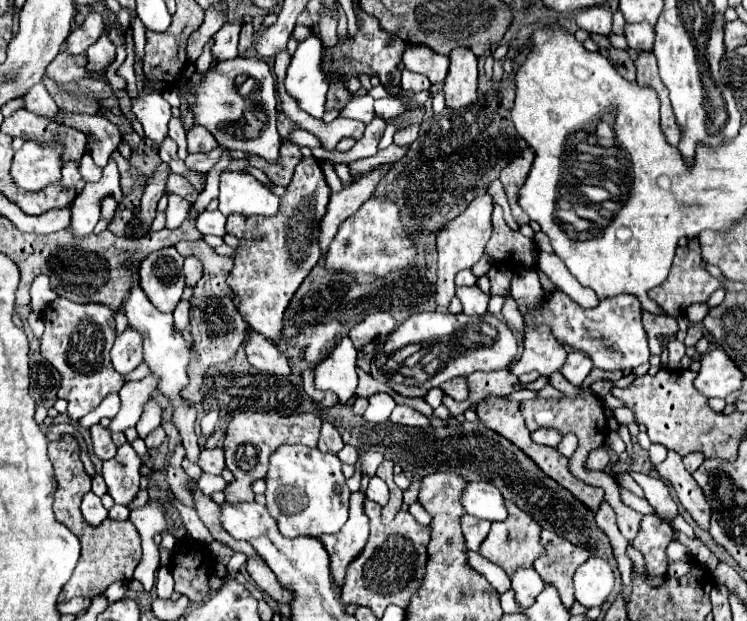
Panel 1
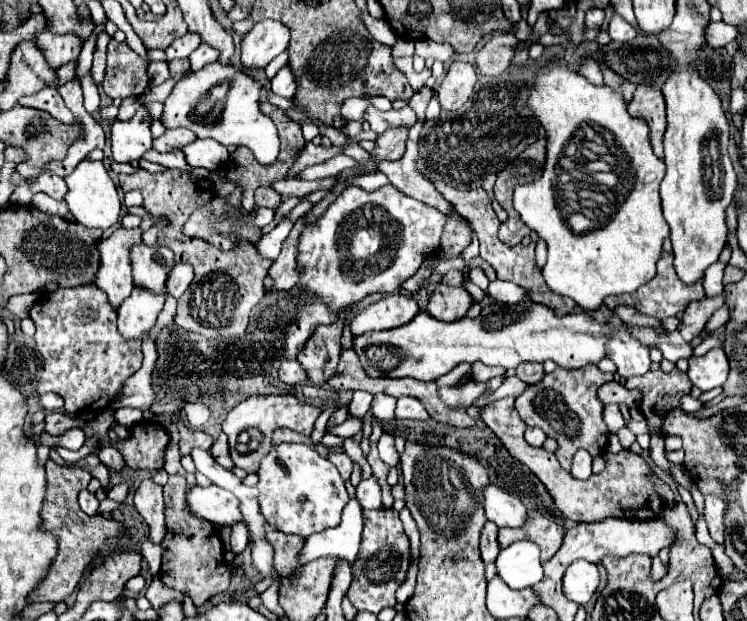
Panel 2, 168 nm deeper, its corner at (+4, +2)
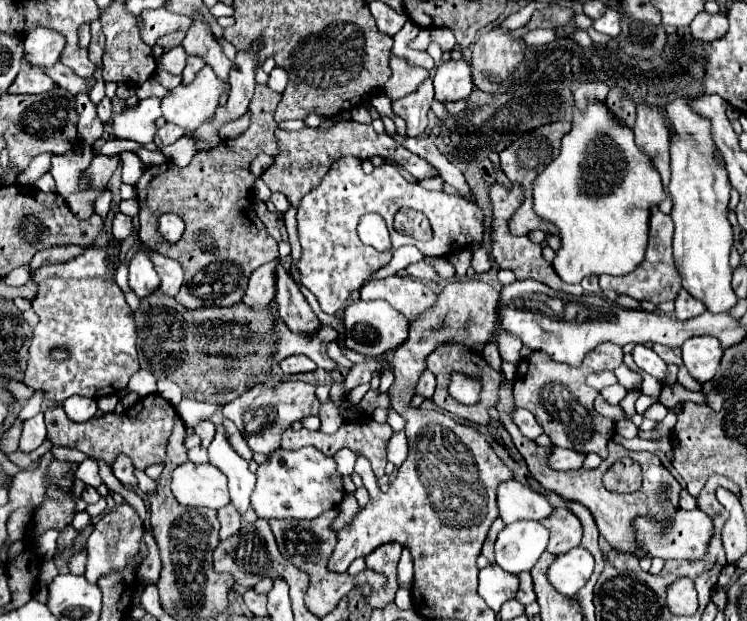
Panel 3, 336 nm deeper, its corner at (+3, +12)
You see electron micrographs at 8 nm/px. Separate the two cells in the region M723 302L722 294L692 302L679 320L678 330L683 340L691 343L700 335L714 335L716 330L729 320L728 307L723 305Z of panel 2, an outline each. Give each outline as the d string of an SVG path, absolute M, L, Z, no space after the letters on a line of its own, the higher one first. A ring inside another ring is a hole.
M717 295L715 298L704 297L703 300L692 302L684 310L682 319L680 319L678 330L683 340L691 343L694 338L703 335L704 325L712 316L714 311L723 305L723 295Z
M722 305L720 308L718 308L718 310L712 313L712 316L710 316L710 319L708 320L708 322L706 322L706 325L704 325L703 336L709 334L714 335L716 330L718 330L720 326L722 326L728 320L729 320L728 307Z

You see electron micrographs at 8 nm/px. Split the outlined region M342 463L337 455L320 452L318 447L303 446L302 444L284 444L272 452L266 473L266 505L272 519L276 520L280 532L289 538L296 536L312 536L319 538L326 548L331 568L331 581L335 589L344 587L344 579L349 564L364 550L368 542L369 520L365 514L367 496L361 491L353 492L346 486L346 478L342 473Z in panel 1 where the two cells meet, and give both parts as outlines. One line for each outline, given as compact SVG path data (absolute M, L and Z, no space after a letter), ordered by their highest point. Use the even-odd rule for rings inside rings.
M284 444L272 452L266 473L266 505L272 519L276 520L280 532L289 538L312 536L319 538L324 534L340 532L349 518L351 491L346 486L342 473L342 463L337 455L320 452L318 447L302 444Z
M361 491L351 493L348 521L336 534L320 536L320 542L326 548L331 568L331 581L335 589L344 587L344 579L349 564L364 550L368 542L369 520L365 514L367 496Z

